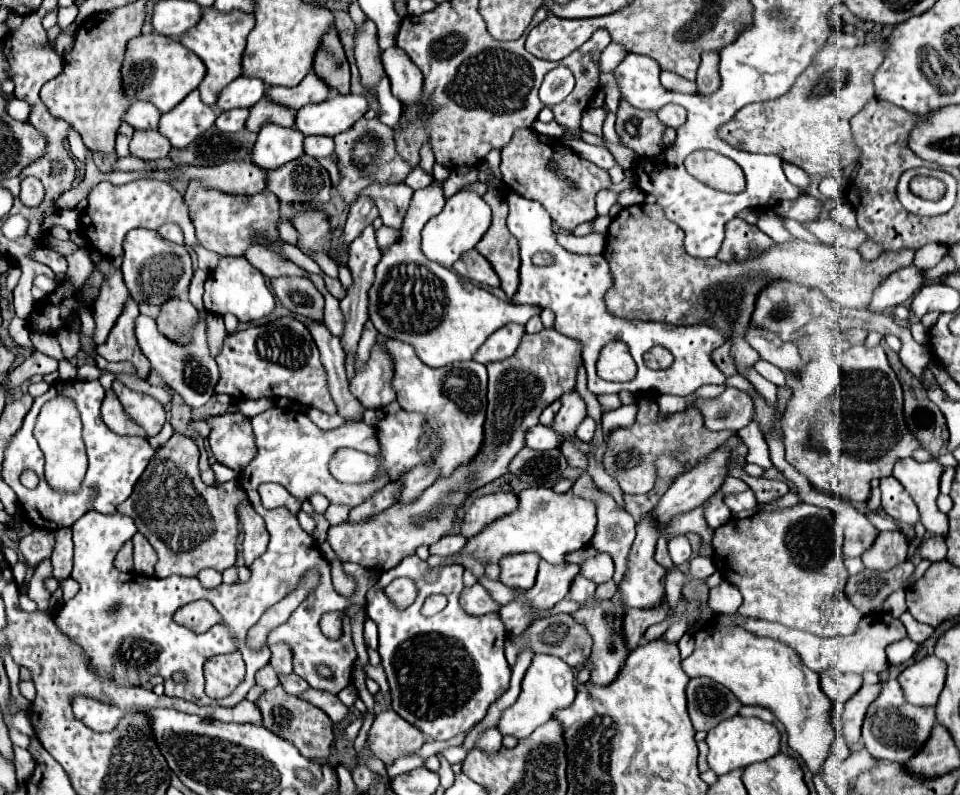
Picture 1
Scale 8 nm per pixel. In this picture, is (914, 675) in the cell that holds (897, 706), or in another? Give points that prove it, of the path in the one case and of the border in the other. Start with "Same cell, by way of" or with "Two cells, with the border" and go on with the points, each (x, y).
Two cells, with the border (895, 678), (898, 680), (902, 693), (904, 694), (904, 699), (908, 703), (911, 703), (913, 706), (918, 707), (935, 707)

